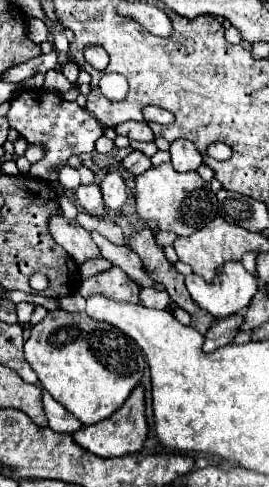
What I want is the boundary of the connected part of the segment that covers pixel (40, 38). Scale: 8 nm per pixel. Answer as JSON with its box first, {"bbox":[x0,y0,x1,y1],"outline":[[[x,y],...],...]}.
{"bbox":[27,18,49,44],"outline":[[[31,18],[27,22],[27,30],[29,30],[29,40],[35,42],[35,44],[41,44],[41,42],[45,42],[49,38],[47,26],[41,20],[37,20],[37,18]]]}

